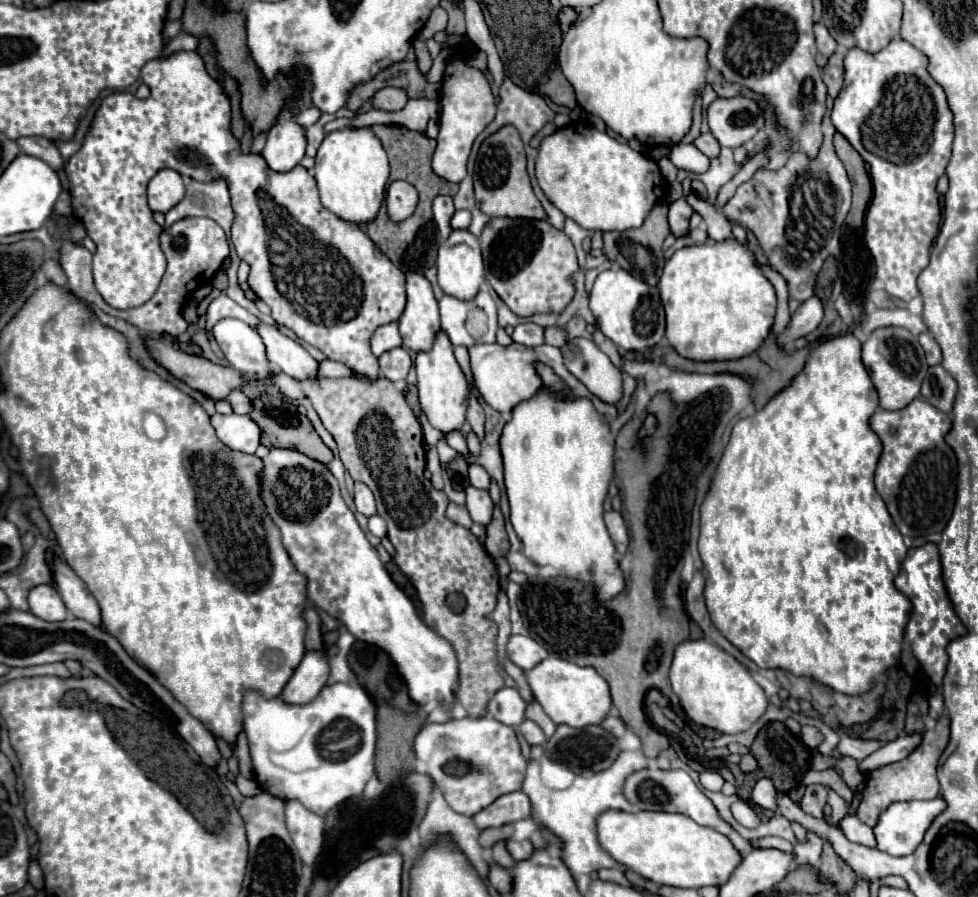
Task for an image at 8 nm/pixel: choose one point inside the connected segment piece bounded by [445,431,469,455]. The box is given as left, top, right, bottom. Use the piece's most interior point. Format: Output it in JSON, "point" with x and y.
{"point":[455,439]}

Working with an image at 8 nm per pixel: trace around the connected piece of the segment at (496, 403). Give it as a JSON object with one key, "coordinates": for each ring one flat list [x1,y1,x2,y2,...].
{"coordinates":[[479,343,479,345,469,347,469,361,471,361,471,373,473,373,473,383,475,383,477,391,481,393,485,403,491,405,499,413,509,413,517,403,521,403,537,393,541,381,539,381,539,375,535,373,535,367,533,367,535,361,543,361,543,363,551,365,551,369,569,385,571,397,589,397,599,413,605,413,605,415,617,413,617,409,613,405,601,403,597,397,589,395,589,391,585,391,585,387,581,387,581,383,577,383,577,379,573,379,573,375,569,375,569,371,563,365,561,351,557,347,551,347,551,345,525,347,519,343,511,343,511,345,503,347,499,343,493,343,493,345]]}

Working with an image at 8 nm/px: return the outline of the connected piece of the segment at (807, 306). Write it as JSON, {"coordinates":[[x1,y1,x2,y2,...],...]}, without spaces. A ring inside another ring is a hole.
{"coordinates":[[813,295,813,299,807,299,805,303,801,303,801,307,793,313,791,323,785,331,785,337,779,337,779,345,783,347,787,343,787,339,799,339,801,335,809,335,811,331,817,329,817,325,823,319,823,303,819,297]]}

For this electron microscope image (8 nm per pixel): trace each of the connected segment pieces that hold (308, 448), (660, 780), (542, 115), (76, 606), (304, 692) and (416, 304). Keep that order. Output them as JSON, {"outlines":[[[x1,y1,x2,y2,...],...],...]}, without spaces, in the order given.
{"outlines":[[[263,393,259,399,253,401,253,411,249,413,253,415,253,419,257,421,257,425,261,427,263,431,263,437,261,437,261,443,265,447,277,447,277,449,293,449,293,451,299,451,311,459,317,459,321,461,323,465,331,463,333,461,333,453,331,449,321,441,321,437,315,433,311,421,303,415,297,413,297,409,289,403,283,403,281,399,269,395,269,393]],[[641,769,641,771,635,771,633,775,629,775,623,783,623,795,625,799,629,799,629,803,633,805,635,811,669,811,669,813,683,813,687,817,691,817,695,823,699,825,707,825,707,827,713,827,721,833,725,833,733,845,741,851,741,853,749,853,753,851,755,847,743,839,741,835,737,835,737,831,733,831,717,813,715,805,701,793,701,789,693,783,693,779,683,771,683,769,669,769,669,771,663,771,663,769]],[[503,81,499,85,499,103,497,103,497,115,493,119,493,123,489,123,489,127,479,135,479,141,483,141,487,135,495,133,497,129,501,129,503,125,515,125,523,143,525,143,525,151,527,151,527,161,529,161,529,173,531,179,535,179,533,175,533,165,535,165,535,157,537,151,533,147,529,147,531,137,541,131,541,127,549,121,553,121,555,113,549,109,549,105,545,103,545,99,541,99,535,93,527,93,521,87,517,87,511,81]],[[55,559,53,579,69,613,89,623,97,623,97,627,101,627,101,609,97,599,67,563]],[[307,651,293,677,285,685,281,697,287,703,307,703,317,697,329,677,329,661,325,651]],[[407,273,407,307,399,319,403,347,415,353,429,351,439,329,437,301,429,281,419,273]]]}

